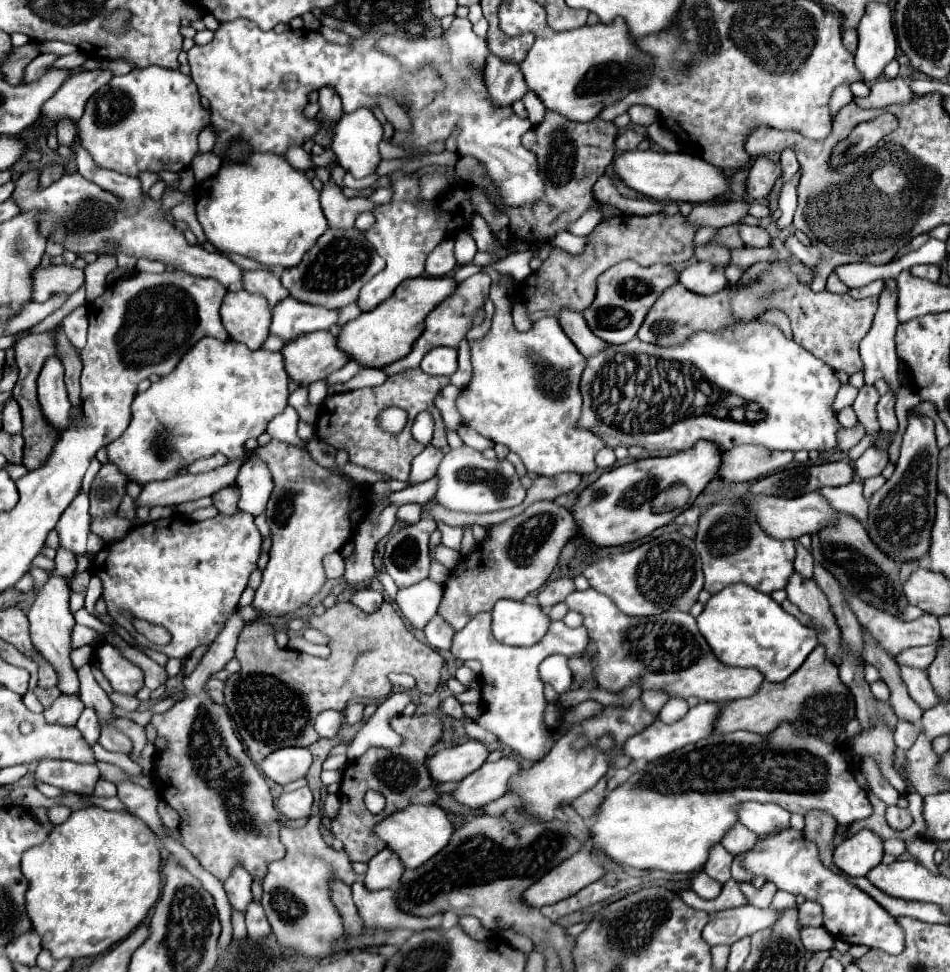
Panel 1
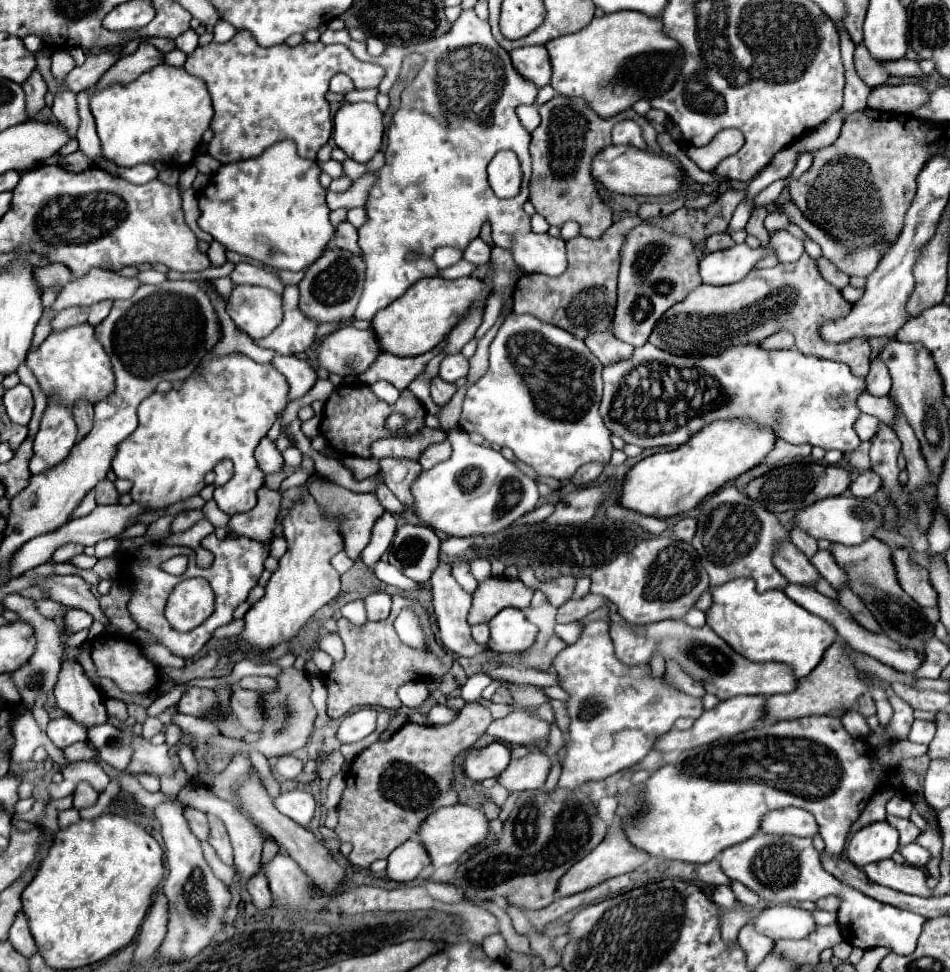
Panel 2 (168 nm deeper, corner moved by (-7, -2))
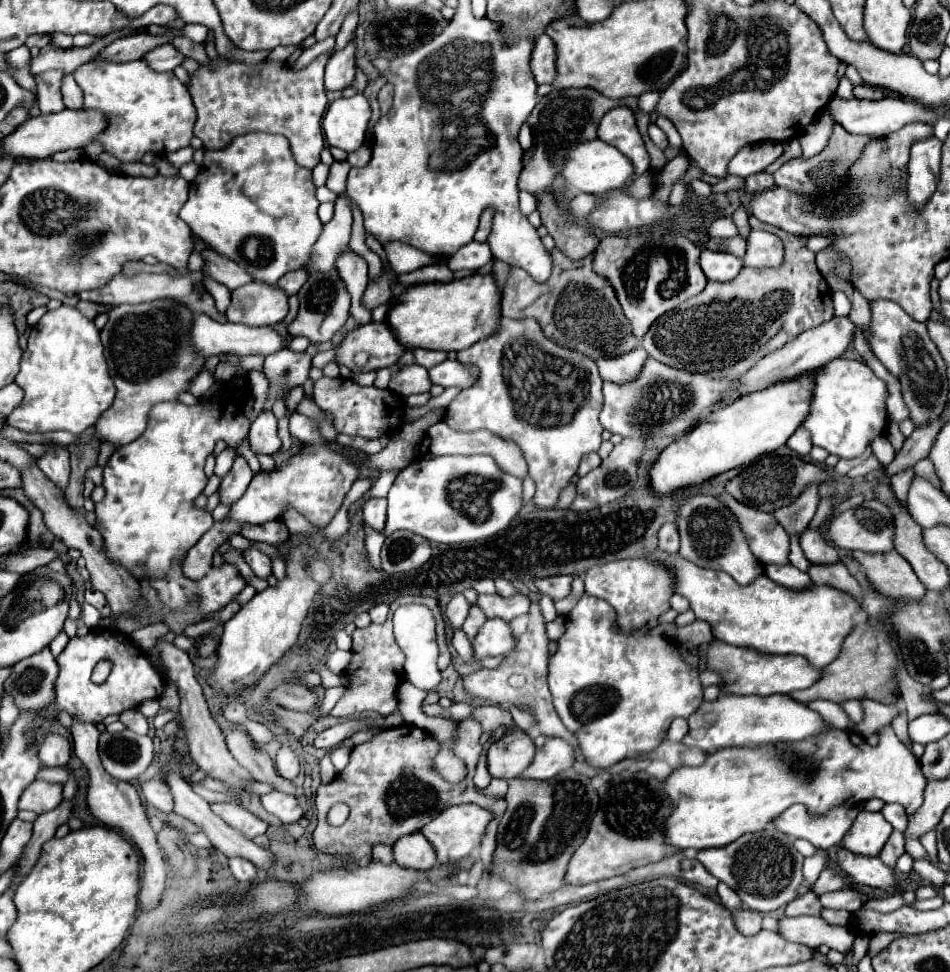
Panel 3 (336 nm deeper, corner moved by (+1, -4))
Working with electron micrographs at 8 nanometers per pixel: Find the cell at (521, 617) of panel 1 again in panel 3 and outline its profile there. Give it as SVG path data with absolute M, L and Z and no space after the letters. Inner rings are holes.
M488 619L478 635L474 637L474 659L480 661L484 657L496 657L496 655L508 655L514 649L514 637L510 631L510 625L500 619Z

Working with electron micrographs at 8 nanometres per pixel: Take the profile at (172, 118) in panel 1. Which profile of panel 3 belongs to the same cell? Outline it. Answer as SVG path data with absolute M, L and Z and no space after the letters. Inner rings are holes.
M138 59L128 63L90 61L80 65L74 71L74 77L84 91L84 109L98 109L110 119L110 125L96 137L96 141L122 163L140 161L146 151L166 155L190 145L190 139L194 137L196 109L188 89L174 73L152 71L144 59Z

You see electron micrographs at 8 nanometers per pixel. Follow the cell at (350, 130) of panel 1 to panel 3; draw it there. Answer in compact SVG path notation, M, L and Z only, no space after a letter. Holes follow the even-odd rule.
M362 93L350 99L342 97L332 101L322 119L322 129L328 145L340 147L346 153L356 151L364 143L364 133L370 115L372 111L368 99Z

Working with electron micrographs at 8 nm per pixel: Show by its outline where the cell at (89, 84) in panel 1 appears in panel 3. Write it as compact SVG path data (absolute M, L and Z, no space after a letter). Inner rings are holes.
M168 43L168 45L162 45L162 47L152 49L152 53L144 55L144 59L156 71L174 71L176 67L182 65L182 61L186 57L172 43Z

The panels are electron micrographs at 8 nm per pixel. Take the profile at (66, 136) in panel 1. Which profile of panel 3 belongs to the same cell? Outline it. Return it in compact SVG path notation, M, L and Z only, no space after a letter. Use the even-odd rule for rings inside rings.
M60 69L56 71L44 71L36 75L36 97L38 97L38 107L42 113L56 113L64 109L60 85L62 85L64 73Z

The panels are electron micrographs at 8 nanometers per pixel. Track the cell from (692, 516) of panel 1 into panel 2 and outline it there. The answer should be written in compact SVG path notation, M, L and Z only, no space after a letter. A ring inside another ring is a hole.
M692 517L680 519L680 521L674 525L674 535L676 535L678 539L690 543L692 537L694 537L694 533L696 533L696 525L698 525L698 521L692 519Z

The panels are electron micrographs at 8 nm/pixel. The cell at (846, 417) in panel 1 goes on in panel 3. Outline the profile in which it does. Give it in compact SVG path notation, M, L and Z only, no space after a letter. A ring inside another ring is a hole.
M876 437L876 441L872 441L872 451L876 455L876 459L886 467L894 457L896 457L896 451L894 447L890 445L890 441L886 437Z

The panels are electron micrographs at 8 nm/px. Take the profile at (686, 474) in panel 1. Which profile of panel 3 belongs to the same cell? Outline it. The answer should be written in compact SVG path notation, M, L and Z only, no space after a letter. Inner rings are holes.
M804 371L796 379L778 381L762 391L736 399L728 407L714 409L690 433L678 437L660 453L658 461L648 471L652 489L660 491L660 495L672 493L674 489L702 483L784 445L810 415L814 381L816 373Z

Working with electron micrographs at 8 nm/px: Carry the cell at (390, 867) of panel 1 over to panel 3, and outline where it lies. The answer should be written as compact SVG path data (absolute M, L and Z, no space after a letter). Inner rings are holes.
M416 831L394 843L394 861L408 869L432 869L436 865L436 851L430 841Z

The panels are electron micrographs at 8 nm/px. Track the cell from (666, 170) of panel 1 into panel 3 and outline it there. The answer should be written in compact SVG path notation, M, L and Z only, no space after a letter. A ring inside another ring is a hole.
M600 139L594 141L584 141L580 145L576 145L576 149L572 149L562 165L562 177L566 179L566 183L580 191L580 193L592 193L592 195L600 195L612 189L620 189L622 185L626 185L626 179L630 179L634 173L632 163L626 155L622 155L614 145L608 145Z

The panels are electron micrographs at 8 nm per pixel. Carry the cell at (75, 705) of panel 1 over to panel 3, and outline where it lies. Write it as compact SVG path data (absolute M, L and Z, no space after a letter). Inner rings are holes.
M48 733L44 745L40 747L40 761L46 767L64 767L70 761L70 741Z

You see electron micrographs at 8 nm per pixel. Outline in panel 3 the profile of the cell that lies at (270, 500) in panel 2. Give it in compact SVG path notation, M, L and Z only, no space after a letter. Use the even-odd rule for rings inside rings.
M246 549L244 551L244 559L246 563L252 567L254 575L260 579L268 579L272 575L272 561L268 555L256 551L256 549Z

